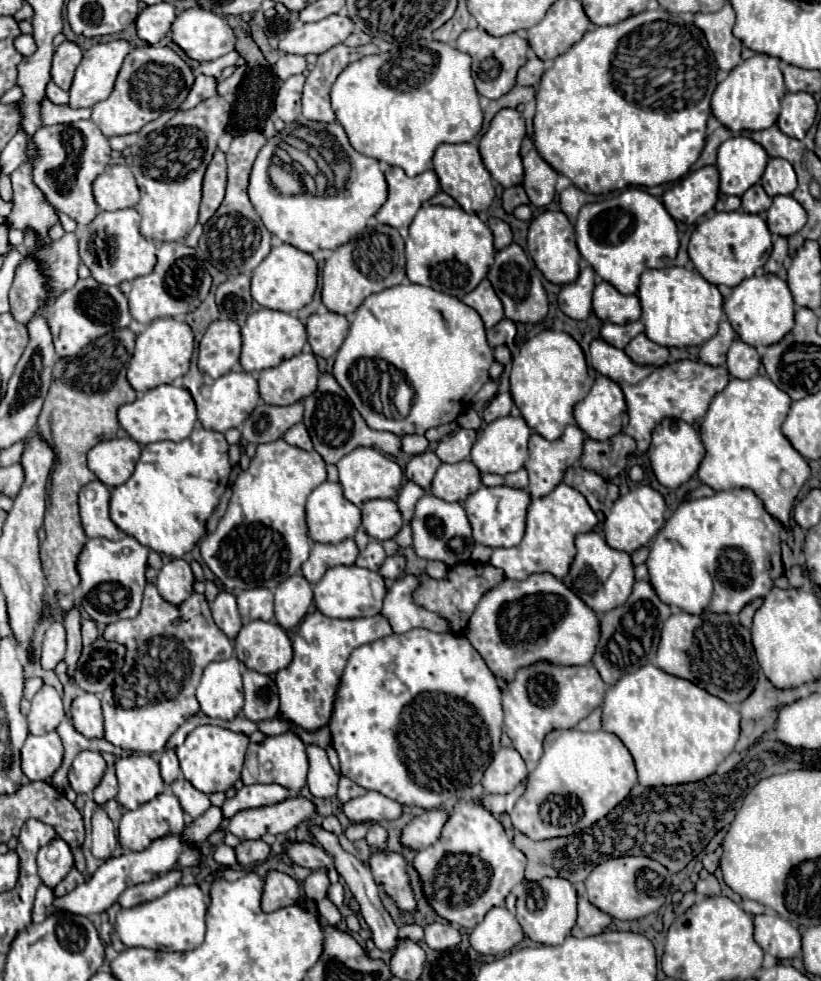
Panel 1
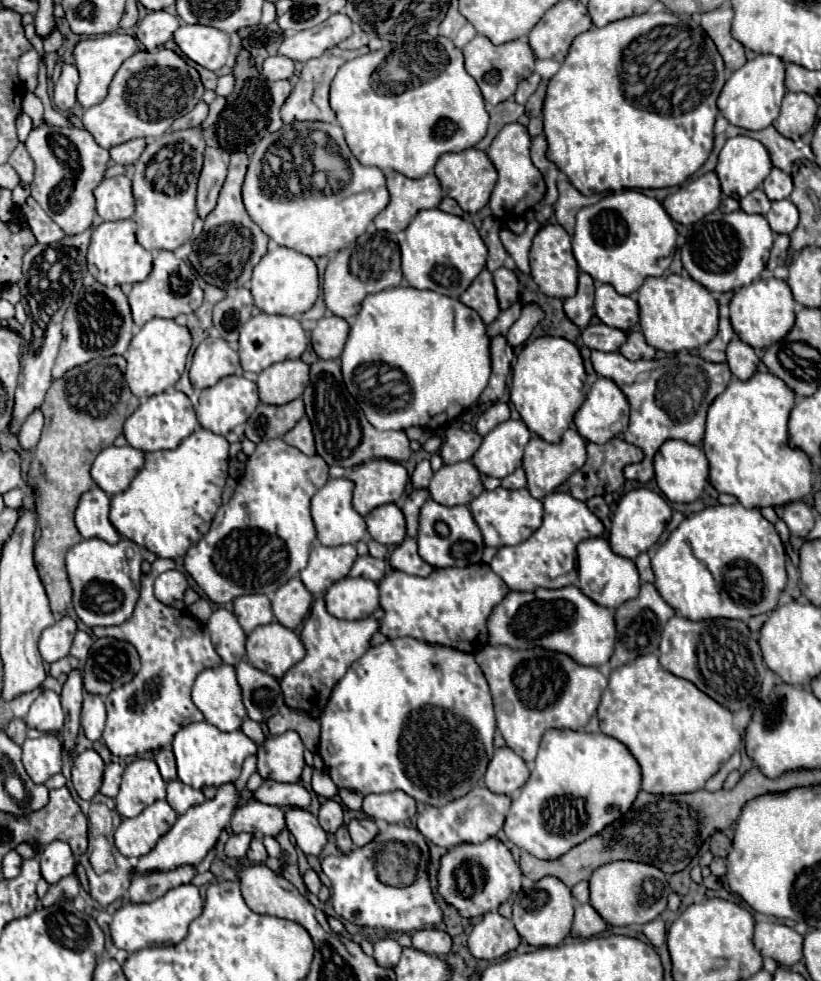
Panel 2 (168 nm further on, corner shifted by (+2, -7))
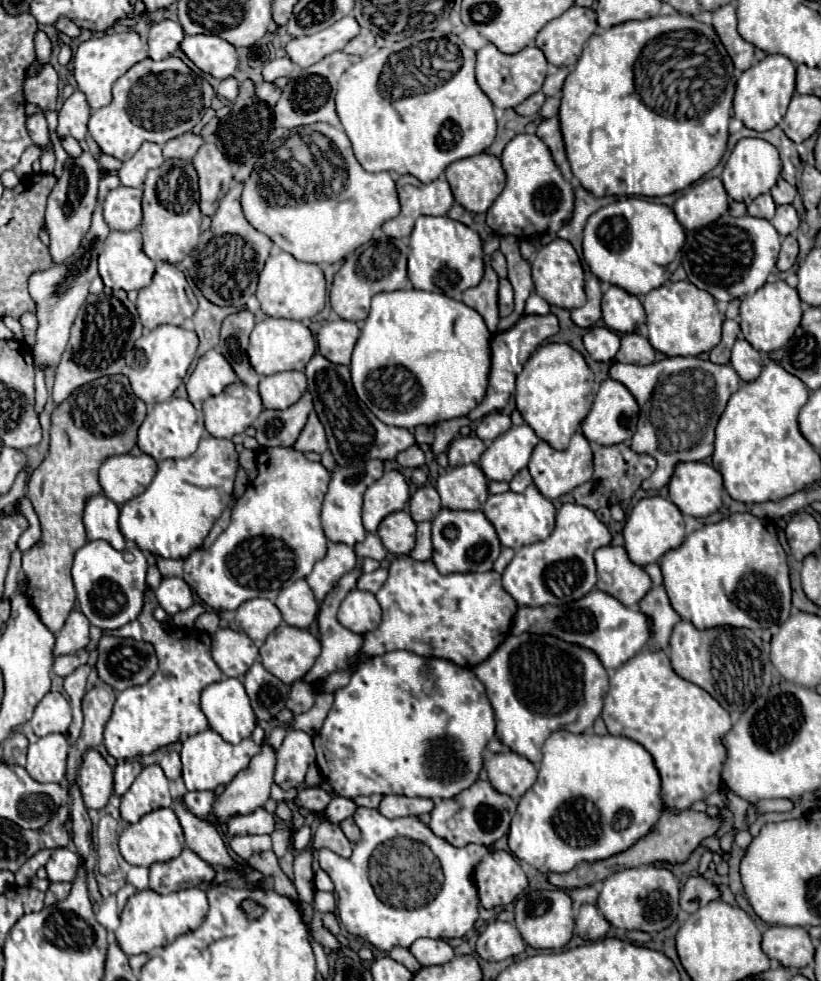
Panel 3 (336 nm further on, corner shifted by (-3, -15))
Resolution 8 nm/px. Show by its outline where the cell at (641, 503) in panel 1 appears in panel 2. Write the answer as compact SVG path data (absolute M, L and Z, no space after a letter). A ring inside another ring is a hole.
M634 489L630 493L626 493L622 497L622 501L618 503L614 517L612 517L612 527L610 527L610 547L616 555L622 555L626 559L636 559L640 553L648 551L658 537L662 535L666 523L672 517L672 509L668 507L666 499L660 497L658 493L650 491L650 489Z

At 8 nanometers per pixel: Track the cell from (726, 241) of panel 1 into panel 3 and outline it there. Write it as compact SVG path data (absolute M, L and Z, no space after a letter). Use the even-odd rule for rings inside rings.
M725 213L711 225L687 231L687 241L683 245L683 269L695 287L711 293L717 301L731 301L747 293L755 293L767 281L769 273L775 269L779 247L781 235L767 219L751 215L731 217Z

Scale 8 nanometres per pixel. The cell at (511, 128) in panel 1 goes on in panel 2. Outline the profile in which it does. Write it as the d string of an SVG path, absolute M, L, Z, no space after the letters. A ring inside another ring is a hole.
M520 123L504 125L500 133L494 137L488 149L488 157L498 171L498 181L490 197L490 209L498 221L522 217L526 209L538 205L538 201L544 195L544 179L542 173L530 161L530 135L524 125Z

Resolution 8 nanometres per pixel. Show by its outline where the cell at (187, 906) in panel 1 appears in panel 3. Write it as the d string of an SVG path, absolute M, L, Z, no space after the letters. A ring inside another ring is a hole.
M197 887L173 891L167 895L155 893L151 889L143 889L127 899L127 905L121 913L121 925L115 931L115 937L127 955L149 953L155 947L163 947L171 943L177 935L183 935L201 927L207 909L209 909L207 895Z

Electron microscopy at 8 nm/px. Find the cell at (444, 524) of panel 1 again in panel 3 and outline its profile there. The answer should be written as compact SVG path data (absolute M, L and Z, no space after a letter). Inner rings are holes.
M441 509L433 517L433 563L441 573L491 571L501 553L501 543L493 523L483 511L451 511Z

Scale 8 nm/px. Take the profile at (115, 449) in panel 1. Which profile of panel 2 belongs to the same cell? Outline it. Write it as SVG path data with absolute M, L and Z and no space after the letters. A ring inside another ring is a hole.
M130 445L108 447L92 463L92 479L110 497L124 491L144 465L144 453Z

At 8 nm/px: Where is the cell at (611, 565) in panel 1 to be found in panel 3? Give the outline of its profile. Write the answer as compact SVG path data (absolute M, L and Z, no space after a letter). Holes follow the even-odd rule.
M607 545L595 551L597 589L617 597L625 607L635 607L651 589L643 567L635 565L623 547Z

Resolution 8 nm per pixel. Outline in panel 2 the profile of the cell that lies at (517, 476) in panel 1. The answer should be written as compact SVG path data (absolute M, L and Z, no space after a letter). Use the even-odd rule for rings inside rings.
M516 469L512 475L502 479L504 489L524 489L526 487L526 475L524 469Z

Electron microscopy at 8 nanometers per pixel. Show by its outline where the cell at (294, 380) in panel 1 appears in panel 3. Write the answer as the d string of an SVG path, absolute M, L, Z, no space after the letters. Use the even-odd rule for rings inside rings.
M285 371L285 373L275 373L269 377L263 377L259 383L259 395L263 399L263 405L267 409L287 409L307 389L307 379L305 373L301 371Z

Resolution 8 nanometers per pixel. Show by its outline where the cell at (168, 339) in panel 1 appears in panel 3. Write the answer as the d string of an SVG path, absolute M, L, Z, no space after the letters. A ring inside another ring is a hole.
M159 325L157 329L145 333L135 341L133 355L129 357L129 381L133 393L145 403L161 403L169 401L187 375L191 361L195 359L199 339L195 331L187 331L177 325Z

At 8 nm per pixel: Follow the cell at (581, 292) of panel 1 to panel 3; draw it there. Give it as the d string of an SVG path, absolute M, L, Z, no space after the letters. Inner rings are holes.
M591 277L585 283L585 291L587 291L587 303L579 309L573 309L571 319L575 321L575 325L587 329L587 327L593 327L601 319L601 297L603 297L603 293L601 293L597 277Z

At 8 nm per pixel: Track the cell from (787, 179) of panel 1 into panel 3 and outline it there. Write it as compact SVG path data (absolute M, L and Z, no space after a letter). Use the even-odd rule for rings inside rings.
M779 179L777 185L771 189L771 195L773 195L773 201L777 205L785 205L785 203L793 203L795 195L797 195L797 187L789 185L785 179Z

